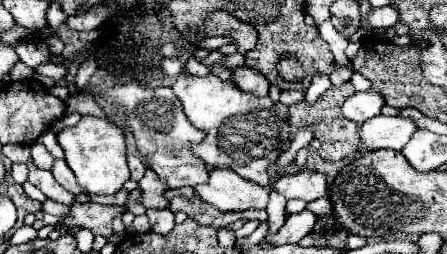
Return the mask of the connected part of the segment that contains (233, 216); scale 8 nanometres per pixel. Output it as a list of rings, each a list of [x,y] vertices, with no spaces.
[[[174,197],[168,201],[168,209],[178,213],[178,211],[184,211],[190,219],[194,219],[196,223],[202,223],[202,225],[210,225],[214,229],[226,225],[226,223],[234,223],[238,219],[258,219],[258,221],[266,221],[268,215],[266,211],[244,211],[244,213],[220,213],[216,211],[216,207],[204,203],[202,199],[194,197],[192,201],[186,199],[186,197]]]

